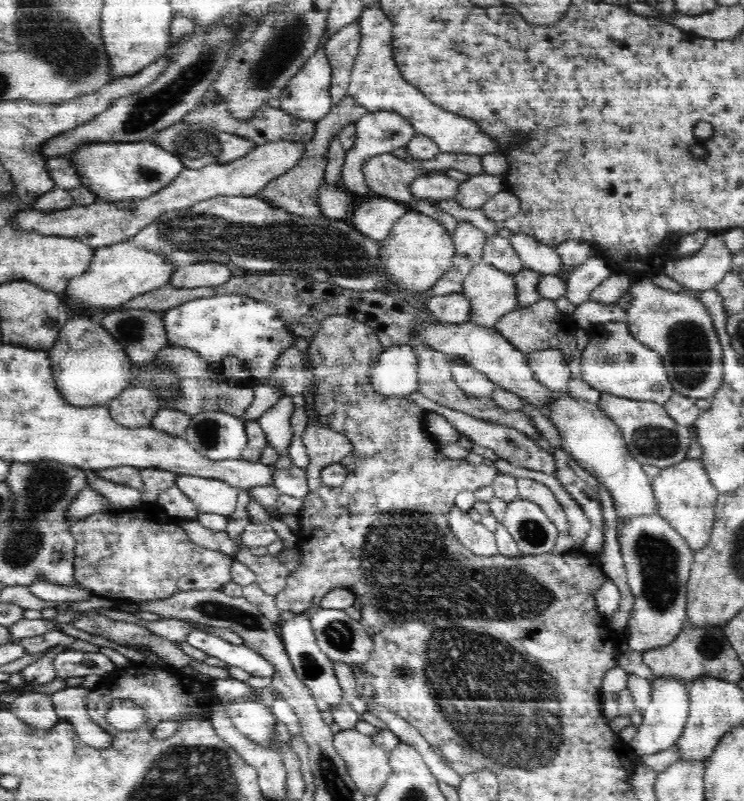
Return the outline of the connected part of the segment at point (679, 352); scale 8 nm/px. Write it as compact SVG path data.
M651 277L631 279L628 291L631 301L625 310L625 322L630 333L662 357L675 392L695 400L709 400L722 383L723 350L712 316L700 297L692 289L672 292L660 288L654 285Z

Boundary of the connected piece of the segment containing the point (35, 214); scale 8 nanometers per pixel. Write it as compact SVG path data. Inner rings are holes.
M274 142L255 146L246 157L229 164L210 164L201 170L184 169L166 188L142 201L97 201L88 207L75 206L45 214L30 207L23 208L13 217L13 226L23 232L37 232L46 236L68 236L93 246L95 249L120 241L132 240L137 232L152 224L158 216L169 211L180 211L198 202L218 196L256 195L272 180L296 167L305 156L305 144Z

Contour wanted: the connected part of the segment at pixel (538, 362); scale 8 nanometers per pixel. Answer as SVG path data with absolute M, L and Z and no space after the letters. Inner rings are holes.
M555 348L526 354L534 376L551 391L566 391L572 380L568 360Z

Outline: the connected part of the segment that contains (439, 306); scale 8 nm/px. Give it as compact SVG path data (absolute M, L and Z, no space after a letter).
M462 293L435 295L427 303L428 312L439 322L447 324L466 324L471 322L470 301Z

